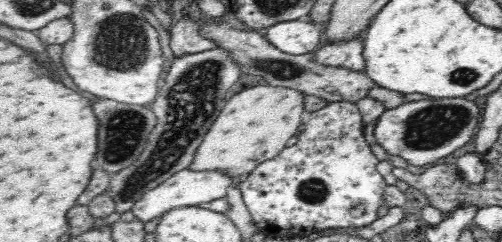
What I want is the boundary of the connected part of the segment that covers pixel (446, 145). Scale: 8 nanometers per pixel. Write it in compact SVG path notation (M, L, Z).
M433 98L405 102L385 110L376 119L374 136L389 155L403 157L409 165L423 167L454 153L475 135L481 109L465 98Z

